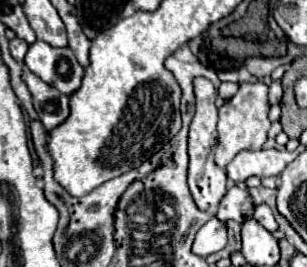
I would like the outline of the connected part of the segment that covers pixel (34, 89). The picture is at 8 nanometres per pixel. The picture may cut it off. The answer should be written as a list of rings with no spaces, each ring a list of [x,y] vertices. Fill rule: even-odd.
[[[31,71],[23,73],[23,81],[27,83],[33,95],[35,111],[39,113],[41,123],[45,125],[47,131],[55,129],[69,117],[69,97],[67,95],[53,89],[45,81],[41,81],[37,75],[33,75]]]

